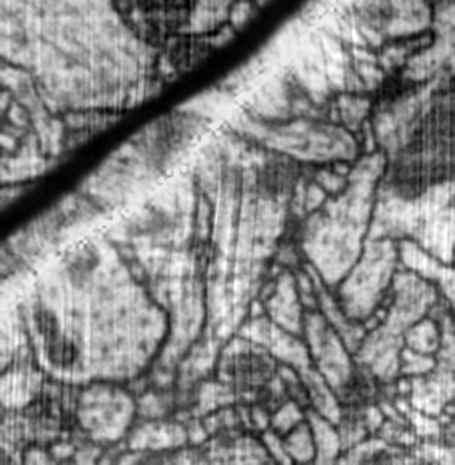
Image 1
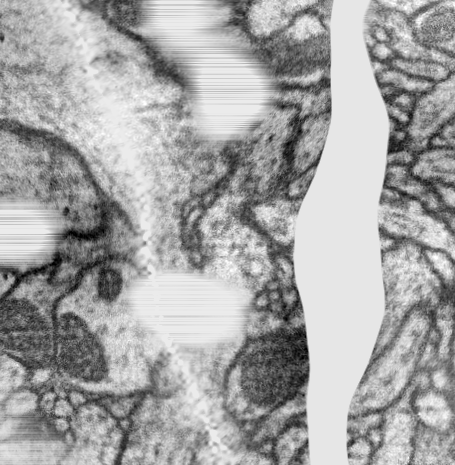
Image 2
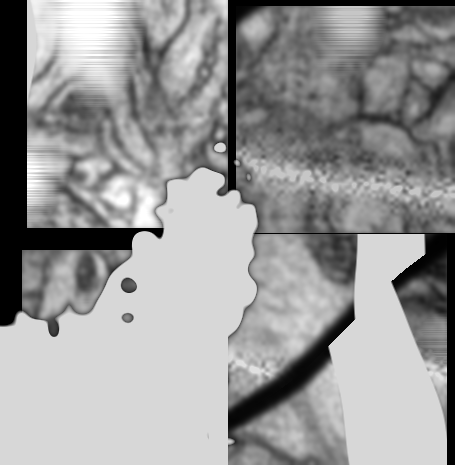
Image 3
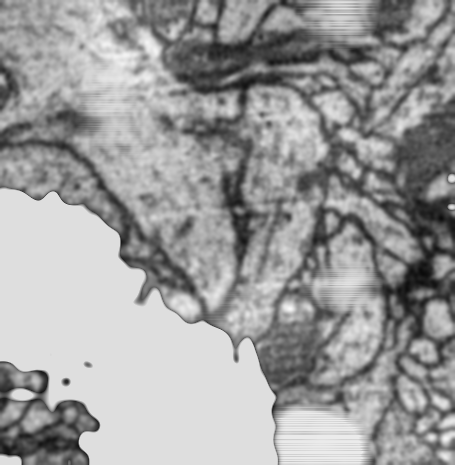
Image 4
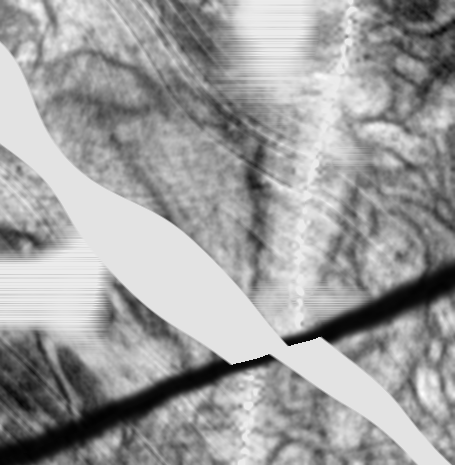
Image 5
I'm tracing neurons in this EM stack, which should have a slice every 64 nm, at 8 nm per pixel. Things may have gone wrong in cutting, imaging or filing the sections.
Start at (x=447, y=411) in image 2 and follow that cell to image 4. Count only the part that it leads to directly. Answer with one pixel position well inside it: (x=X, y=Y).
(x=407, y=392)

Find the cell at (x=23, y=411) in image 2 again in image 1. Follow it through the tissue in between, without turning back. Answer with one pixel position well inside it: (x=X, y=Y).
(x=19, y=387)

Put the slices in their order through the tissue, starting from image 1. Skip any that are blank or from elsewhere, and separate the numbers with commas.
1, 3, 5, 4, 2

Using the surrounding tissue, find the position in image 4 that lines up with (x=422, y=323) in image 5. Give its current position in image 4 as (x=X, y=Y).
(x=403, y=361)

